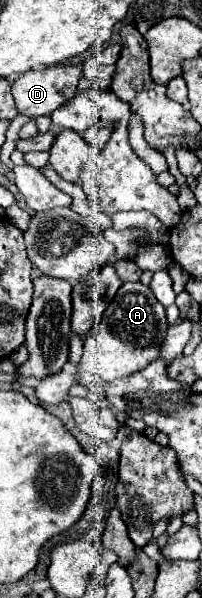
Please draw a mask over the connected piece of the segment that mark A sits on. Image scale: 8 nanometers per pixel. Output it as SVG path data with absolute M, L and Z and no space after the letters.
M124 283L104 315L96 321L92 331L84 341L82 361L88 369L100 375L104 381L112 383L116 379L130 377L132 373L144 369L160 355L160 341L164 341L164 329L168 329L166 307L156 301L150 287L144 283Z

